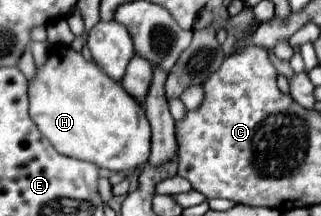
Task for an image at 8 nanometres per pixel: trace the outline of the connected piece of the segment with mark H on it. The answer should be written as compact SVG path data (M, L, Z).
M56 49L28 85L30 117L62 155L96 163L108 171L136 171L148 163L150 125L146 111L120 83L74 49Z

